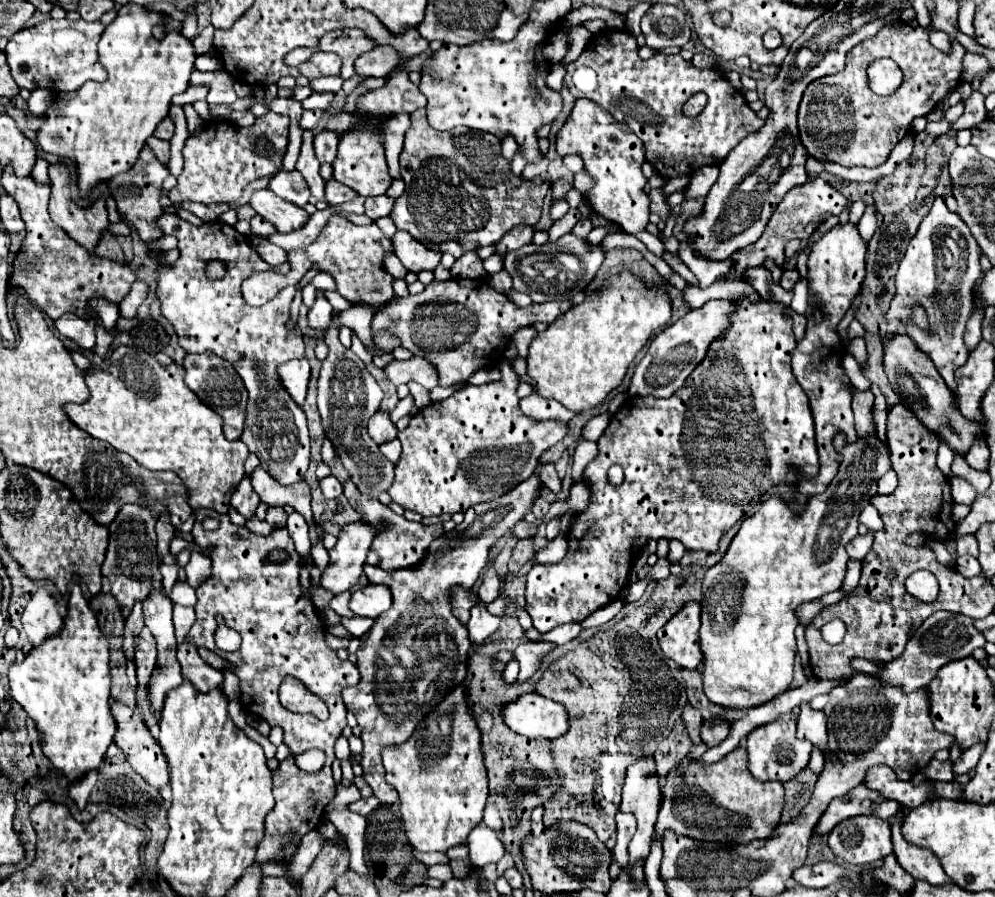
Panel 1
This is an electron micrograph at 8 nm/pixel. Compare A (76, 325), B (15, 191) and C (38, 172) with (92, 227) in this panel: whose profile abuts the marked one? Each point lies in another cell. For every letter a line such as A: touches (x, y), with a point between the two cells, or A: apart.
A: apart
B: touches (62, 228)
C: touches (48, 175)

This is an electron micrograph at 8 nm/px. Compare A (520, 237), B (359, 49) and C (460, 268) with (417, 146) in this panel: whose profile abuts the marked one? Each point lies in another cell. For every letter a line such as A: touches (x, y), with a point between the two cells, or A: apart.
A: touches (512, 228)
B: apart
C: touches (466, 252)

